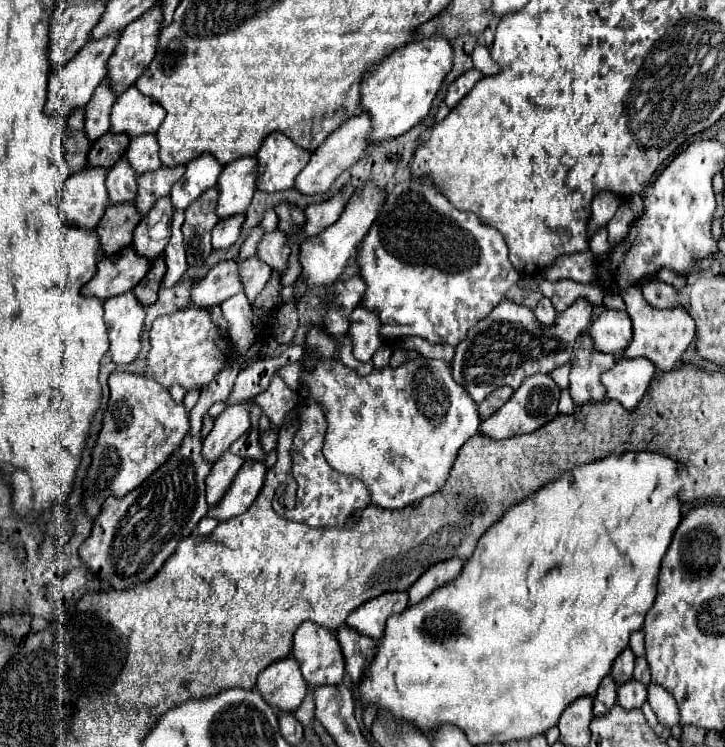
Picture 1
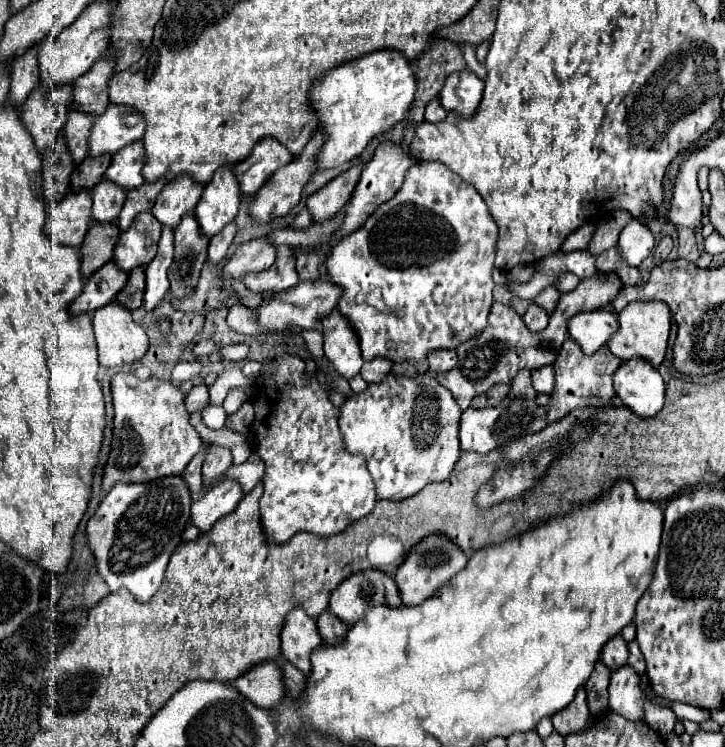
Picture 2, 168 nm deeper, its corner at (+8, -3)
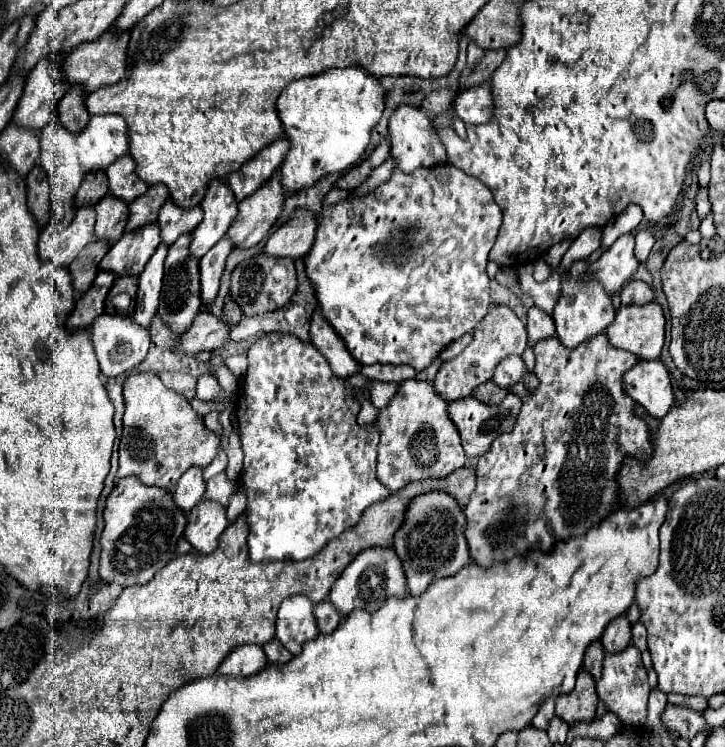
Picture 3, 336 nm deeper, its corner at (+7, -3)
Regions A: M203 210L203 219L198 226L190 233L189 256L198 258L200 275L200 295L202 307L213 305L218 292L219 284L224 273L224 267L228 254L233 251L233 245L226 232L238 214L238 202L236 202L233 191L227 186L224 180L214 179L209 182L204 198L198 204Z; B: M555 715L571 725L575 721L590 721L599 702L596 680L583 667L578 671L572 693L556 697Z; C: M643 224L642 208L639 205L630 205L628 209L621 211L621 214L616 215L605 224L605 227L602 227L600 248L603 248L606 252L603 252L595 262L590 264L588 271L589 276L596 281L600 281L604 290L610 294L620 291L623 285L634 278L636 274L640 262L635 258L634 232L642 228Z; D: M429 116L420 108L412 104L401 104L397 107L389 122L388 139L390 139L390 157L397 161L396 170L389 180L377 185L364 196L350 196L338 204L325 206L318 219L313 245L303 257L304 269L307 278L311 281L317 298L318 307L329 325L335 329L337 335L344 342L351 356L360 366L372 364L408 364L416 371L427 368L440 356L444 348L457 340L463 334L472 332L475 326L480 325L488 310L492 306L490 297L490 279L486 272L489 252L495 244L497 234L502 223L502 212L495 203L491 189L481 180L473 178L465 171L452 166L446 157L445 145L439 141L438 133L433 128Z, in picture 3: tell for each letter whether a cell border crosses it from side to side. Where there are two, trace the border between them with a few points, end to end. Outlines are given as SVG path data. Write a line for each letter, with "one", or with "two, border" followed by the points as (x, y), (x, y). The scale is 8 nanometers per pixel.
A: two, border (226, 236), (217, 241), (198, 259)
B: one
C: two, border (633, 233), (623, 233), (605, 250)
D: two, border (447, 163), (441, 162), (434, 166), (421, 166), (409, 171), (396, 170)

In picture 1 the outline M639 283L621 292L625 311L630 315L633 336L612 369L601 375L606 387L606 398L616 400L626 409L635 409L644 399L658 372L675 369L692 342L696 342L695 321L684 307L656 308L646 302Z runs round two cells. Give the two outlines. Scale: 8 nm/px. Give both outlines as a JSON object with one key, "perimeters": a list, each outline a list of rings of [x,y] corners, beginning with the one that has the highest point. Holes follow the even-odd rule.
{"perimeters":[[[[637,283],[627,287],[624,292],[620,293],[625,303],[625,311],[630,315],[633,331],[632,339],[622,355],[627,359],[647,357],[654,363],[658,372],[672,371],[678,365],[680,358],[682,358],[690,343],[696,342],[695,321],[688,314],[688,311],[684,310],[684,307],[652,307],[642,296],[640,286]]],[[[621,355],[612,369],[601,375],[606,398],[616,400],[626,409],[635,409],[644,399],[658,370],[647,357],[627,359]]]]}

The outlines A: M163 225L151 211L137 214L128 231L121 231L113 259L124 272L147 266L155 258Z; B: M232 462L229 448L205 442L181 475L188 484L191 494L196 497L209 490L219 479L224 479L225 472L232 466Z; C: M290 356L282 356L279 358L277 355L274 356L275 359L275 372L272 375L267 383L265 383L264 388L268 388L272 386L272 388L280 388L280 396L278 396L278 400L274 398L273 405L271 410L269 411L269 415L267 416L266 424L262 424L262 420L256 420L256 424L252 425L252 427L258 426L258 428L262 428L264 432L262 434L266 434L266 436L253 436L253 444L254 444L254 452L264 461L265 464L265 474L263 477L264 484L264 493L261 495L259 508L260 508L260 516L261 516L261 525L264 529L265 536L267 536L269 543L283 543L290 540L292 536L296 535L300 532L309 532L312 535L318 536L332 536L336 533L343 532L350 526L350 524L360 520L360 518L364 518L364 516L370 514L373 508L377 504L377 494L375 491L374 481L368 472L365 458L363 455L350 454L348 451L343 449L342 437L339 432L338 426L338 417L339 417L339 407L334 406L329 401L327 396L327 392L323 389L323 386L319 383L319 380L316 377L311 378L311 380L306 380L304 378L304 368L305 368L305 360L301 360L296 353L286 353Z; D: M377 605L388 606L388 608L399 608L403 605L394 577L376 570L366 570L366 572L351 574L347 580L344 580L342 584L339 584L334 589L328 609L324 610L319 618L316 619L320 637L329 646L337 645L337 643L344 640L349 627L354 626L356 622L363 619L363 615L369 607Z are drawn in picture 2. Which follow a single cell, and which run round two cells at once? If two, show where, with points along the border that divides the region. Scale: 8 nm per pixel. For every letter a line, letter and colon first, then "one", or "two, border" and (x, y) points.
A: one
B: two, border (211, 444), (200, 467), (201, 488), (203, 490)
C: one
D: two, border (326, 609), (334, 613), (349, 626)

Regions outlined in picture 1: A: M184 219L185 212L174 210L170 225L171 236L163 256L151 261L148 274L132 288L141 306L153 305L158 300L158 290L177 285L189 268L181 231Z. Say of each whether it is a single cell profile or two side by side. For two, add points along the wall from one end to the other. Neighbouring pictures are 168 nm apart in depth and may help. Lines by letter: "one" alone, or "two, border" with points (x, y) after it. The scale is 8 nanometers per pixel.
A: two, border (163, 255), (164, 271), (161, 278), (161, 286)

